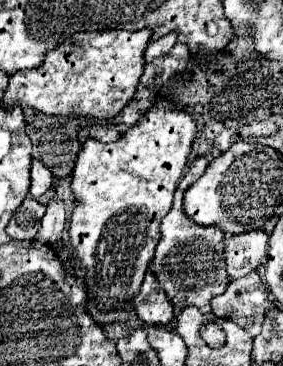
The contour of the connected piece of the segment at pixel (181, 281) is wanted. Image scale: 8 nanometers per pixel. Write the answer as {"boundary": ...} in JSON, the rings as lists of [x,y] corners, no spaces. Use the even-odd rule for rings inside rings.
{"boundary":[[[197,157],[187,175],[179,181],[179,187],[175,191],[175,201],[171,211],[163,217],[161,223],[161,241],[155,249],[155,257],[151,261],[151,271],[155,273],[159,285],[163,287],[163,291],[169,295],[169,301],[175,309],[175,313],[179,313],[183,307],[187,305],[197,305],[197,307],[207,307],[209,301],[215,295],[221,295],[229,283],[229,277],[225,273],[225,257],[223,257],[223,249],[221,255],[213,255],[213,251],[197,251],[193,255],[191,247],[219,247],[223,241],[223,231],[219,227],[199,227],[197,223],[193,223],[191,219],[185,217],[183,213],[183,193],[185,189],[203,175],[207,167],[207,159]]]}

